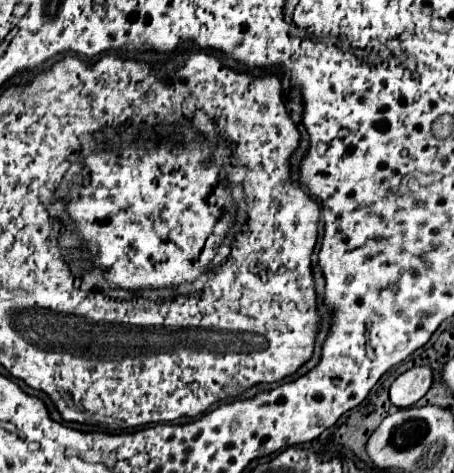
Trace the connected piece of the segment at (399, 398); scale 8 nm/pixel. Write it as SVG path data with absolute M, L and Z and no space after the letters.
M415 366L407 372L403 372L389 390L391 402L397 408L413 406L417 400L421 400L429 388L433 386L433 368L431 366Z

